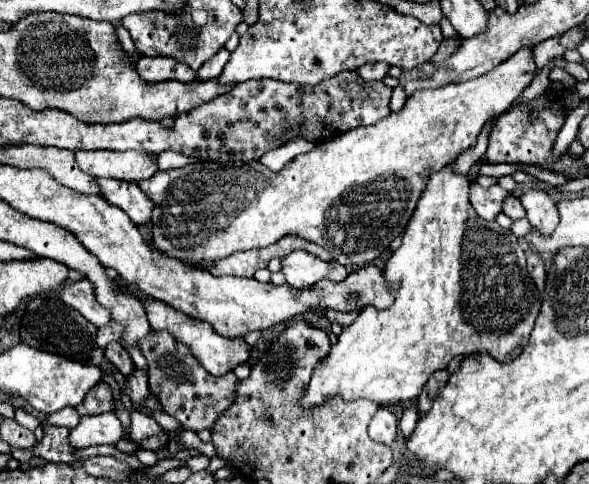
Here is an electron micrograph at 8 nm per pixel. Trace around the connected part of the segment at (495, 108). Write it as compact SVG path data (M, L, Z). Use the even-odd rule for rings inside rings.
M525 48L495 66L491 72L473 80L435 90L419 90L407 98L401 112L391 112L385 120L369 128L355 128L319 142L315 150L293 158L279 172L271 172L261 166L259 160L225 164L207 162L157 172L149 180L137 182L155 204L151 216L153 248L169 258L199 266L201 262L215 262L241 250L267 248L283 236L299 236L327 248L343 266L371 264L393 238L403 234L417 198L421 196L421 186L425 186L425 166L429 166L429 162L433 162L433 166L453 162L463 150L475 144L483 124L489 118L503 114L531 84L537 70L531 54L531 48Z

